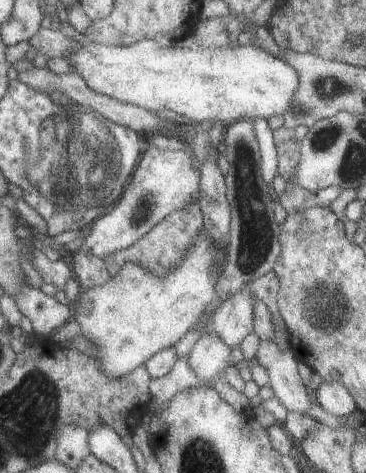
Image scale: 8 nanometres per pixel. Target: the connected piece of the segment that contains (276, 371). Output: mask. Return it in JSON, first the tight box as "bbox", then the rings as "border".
{"bbox":[256,340,311,415],"border":[[[265,340],[260,342],[256,353],[256,365],[267,370],[269,383],[275,398],[289,412],[307,415],[311,406],[308,392],[297,369],[295,356],[290,352],[283,352],[275,342]]]}

